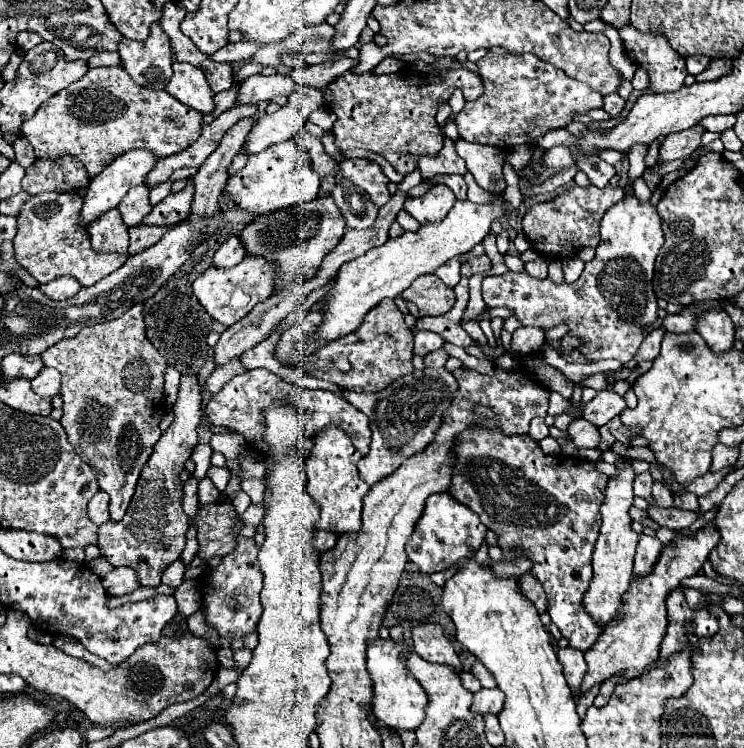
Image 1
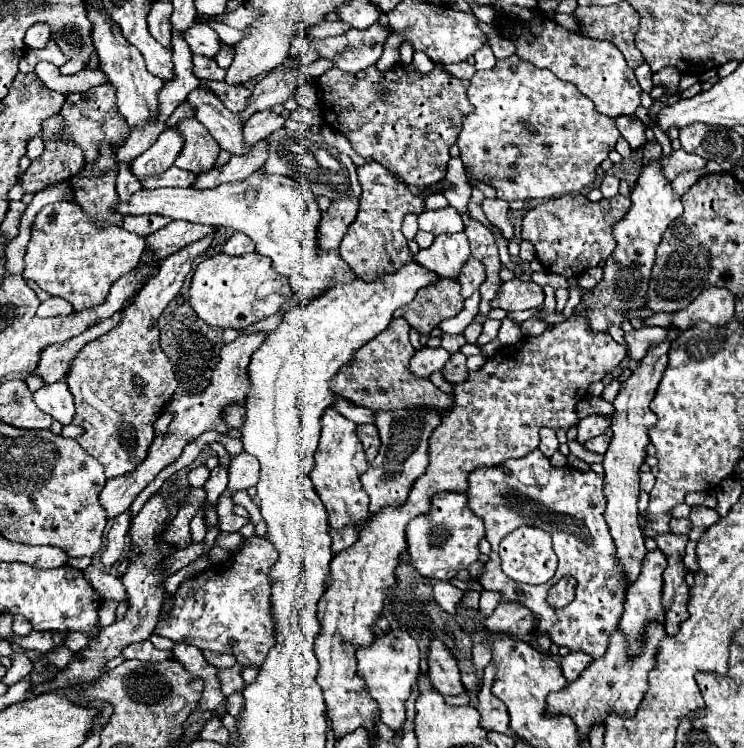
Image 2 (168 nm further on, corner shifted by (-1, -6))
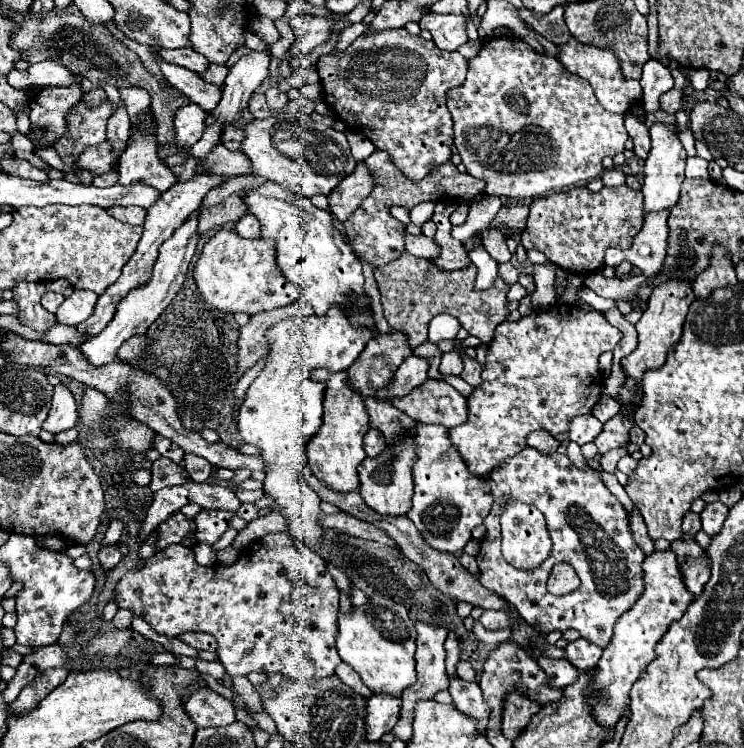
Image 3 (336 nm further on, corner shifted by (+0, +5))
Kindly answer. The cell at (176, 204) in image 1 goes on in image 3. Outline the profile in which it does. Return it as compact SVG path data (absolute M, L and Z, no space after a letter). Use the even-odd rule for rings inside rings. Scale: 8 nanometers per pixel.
M112 206L108 208L108 214L112 214L114 218L126 222L126 224L134 224L134 226L142 226L146 220L146 208L138 208L138 206Z

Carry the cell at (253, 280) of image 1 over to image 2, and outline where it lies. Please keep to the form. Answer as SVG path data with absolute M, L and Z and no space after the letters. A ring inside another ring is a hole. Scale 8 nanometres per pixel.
M225 253L213 255L197 265L191 281L191 307L209 325L245 329L269 315L277 313L279 307L291 297L287 279L275 273L271 259L259 253L247 253L243 257L231 257Z

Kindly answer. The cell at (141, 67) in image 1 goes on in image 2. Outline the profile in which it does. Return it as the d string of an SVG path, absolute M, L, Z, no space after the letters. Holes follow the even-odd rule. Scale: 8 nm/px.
M155 1L149 11L149 31L165 47L171 45L171 13L173 5L165 1Z

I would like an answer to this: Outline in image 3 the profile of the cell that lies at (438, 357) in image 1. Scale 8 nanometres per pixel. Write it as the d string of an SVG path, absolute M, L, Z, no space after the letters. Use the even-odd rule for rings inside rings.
M464 356L462 362L464 362L464 370L462 370L460 378L466 380L470 386L478 386L478 384L482 382L482 380L480 380L480 372L482 372L482 368L480 368L478 360L476 360L476 358L470 358L470 356Z

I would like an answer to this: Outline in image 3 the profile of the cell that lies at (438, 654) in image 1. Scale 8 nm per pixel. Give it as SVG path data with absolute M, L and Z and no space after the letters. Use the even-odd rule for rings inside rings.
M448 676L448 680L450 680L448 692L454 698L454 706L464 714L474 716L478 720L478 732L484 732L486 724L488 724L490 708L482 698L480 686L472 684L472 682L466 682L466 680L458 678L458 676Z

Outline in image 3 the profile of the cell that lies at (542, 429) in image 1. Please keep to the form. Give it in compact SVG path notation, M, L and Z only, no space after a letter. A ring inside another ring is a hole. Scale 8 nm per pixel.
M538 430L538 432L532 432L532 434L528 436L528 446L534 446L536 450L540 450L540 452L544 452L544 454L556 452L558 444L560 444L560 442L558 442L550 432Z

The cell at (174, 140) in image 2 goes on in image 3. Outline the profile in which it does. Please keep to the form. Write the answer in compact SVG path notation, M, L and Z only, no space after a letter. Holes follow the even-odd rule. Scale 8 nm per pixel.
M186 104L178 108L174 116L174 146L176 148L192 148L204 132L206 112L198 104Z

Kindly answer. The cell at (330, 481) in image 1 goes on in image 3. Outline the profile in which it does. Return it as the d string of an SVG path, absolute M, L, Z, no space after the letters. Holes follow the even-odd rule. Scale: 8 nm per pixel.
M318 368L312 372L312 378L326 382L326 392L324 392L322 426L308 444L310 468L318 476L318 480L322 480L328 488L334 488L336 492L358 490L360 480L358 480L356 468L366 458L366 452L362 448L362 438L364 438L364 432L370 428L364 400L360 394L350 390L350 384L346 384L346 372L330 374L328 370Z

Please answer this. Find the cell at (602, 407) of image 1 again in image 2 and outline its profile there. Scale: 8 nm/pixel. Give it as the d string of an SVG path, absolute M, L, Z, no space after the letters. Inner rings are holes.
M589 415L585 419L581 419L579 427L577 427L577 441L583 445L585 441L603 435L605 429L611 427L611 419L603 417L603 415Z

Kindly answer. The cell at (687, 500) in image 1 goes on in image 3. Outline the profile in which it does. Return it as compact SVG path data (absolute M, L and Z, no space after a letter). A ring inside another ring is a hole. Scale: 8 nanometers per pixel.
M712 502L712 504L706 504L704 510L700 512L700 522L702 522L702 530L708 534L708 536L714 536L720 532L722 524L724 524L724 518L728 514L728 508L722 504L722 502Z

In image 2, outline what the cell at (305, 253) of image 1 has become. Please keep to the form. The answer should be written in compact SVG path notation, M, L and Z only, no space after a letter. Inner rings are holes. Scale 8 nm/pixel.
M337 199L331 207L323 213L319 223L319 247L321 251L339 249L339 243L347 231L347 227L355 221L359 211L359 199Z

